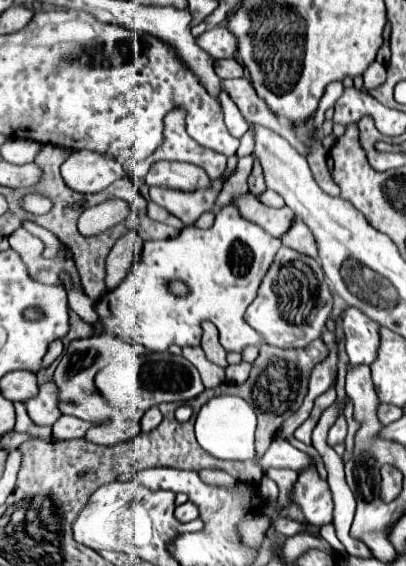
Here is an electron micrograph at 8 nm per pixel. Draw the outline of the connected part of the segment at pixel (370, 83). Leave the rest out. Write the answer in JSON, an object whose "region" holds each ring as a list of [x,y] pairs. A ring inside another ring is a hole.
{"region":[[[371,65],[371,69],[367,69],[363,73],[365,79],[365,89],[377,89],[383,81],[385,81],[385,69],[381,69],[381,65]]]}

